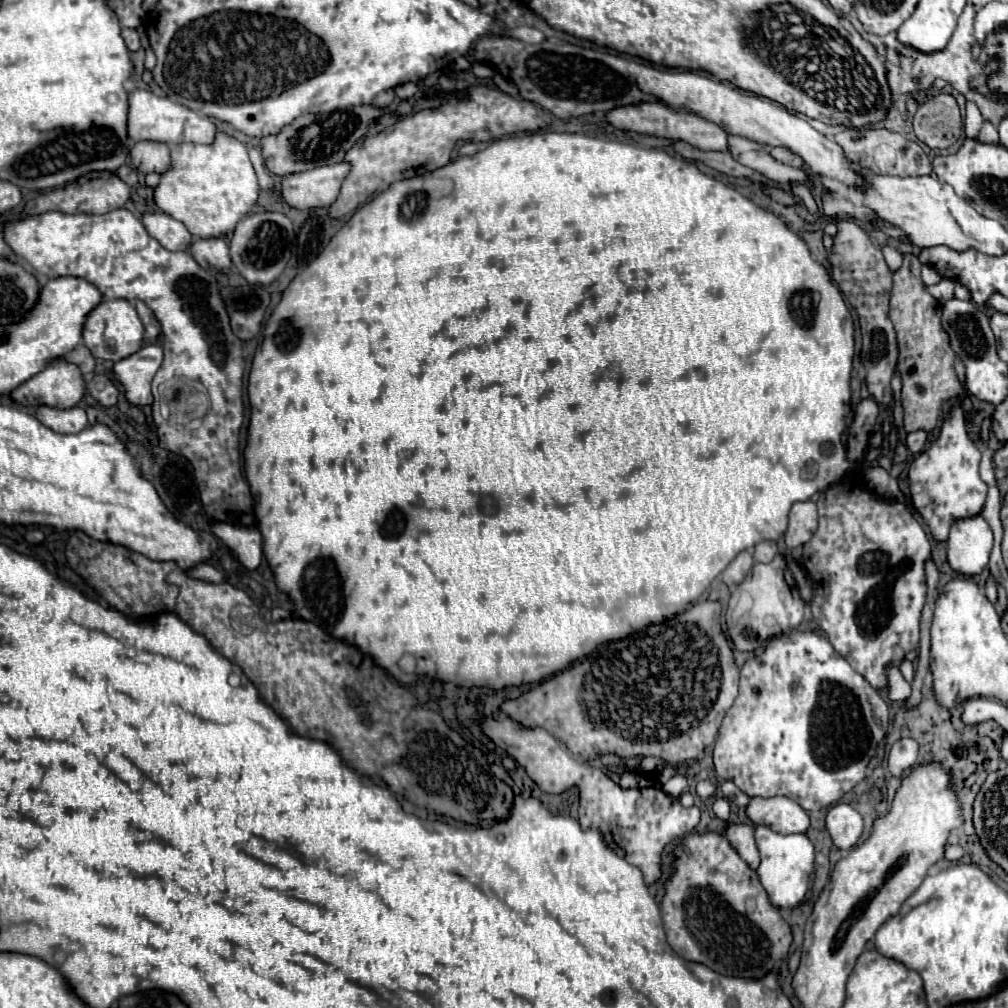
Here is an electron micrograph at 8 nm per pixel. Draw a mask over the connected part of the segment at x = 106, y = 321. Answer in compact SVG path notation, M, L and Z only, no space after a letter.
M105 300L101 302L89 316L83 328L83 342L91 350L95 358L119 362L123 358L129 358L131 354L139 352L143 348L143 334L145 328L129 300Z

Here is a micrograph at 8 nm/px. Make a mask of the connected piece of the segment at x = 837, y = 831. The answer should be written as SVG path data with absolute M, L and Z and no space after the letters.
M837 804L827 812L827 830L839 850L851 850L863 832L863 818L853 806Z

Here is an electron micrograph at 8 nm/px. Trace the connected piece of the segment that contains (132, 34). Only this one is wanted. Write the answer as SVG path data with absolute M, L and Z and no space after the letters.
M123 28L123 30L121 30L121 36L123 36L123 40L125 40L125 44L127 44L127 48L129 48L131 52L135 52L135 50L141 48L141 44L139 44L139 34L137 34L135 30Z

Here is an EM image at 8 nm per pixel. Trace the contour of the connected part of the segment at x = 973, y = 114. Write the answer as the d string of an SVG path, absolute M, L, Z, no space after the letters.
M967 100L965 102L965 134L969 136L969 138L977 138L977 134L979 134L979 128L981 128L981 124L983 124L983 118L981 118L981 112L979 112L979 108L975 106L975 102L971 102L971 100Z

